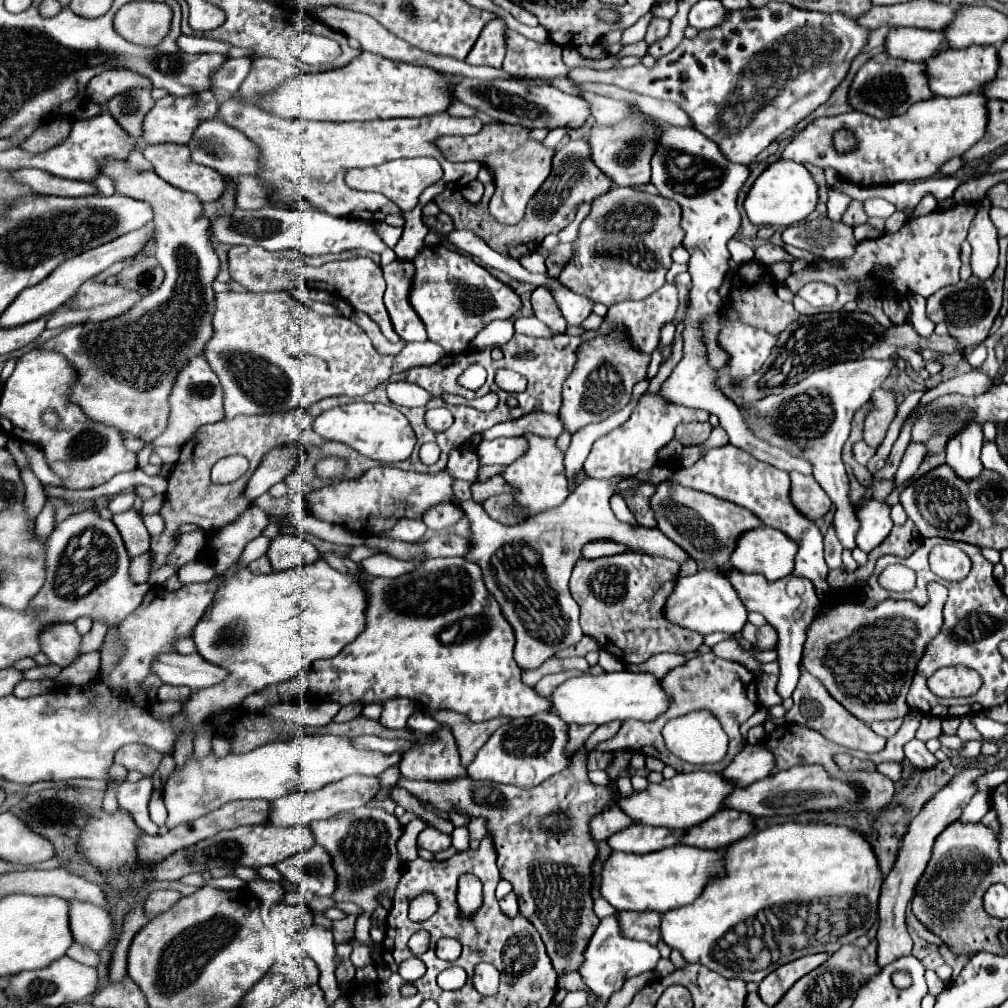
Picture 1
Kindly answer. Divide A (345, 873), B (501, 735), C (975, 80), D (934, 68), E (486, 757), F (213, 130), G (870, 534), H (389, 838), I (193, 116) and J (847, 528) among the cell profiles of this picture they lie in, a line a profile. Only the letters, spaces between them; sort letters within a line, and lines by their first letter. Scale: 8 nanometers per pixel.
A H
B E
C D
F
G
I
J

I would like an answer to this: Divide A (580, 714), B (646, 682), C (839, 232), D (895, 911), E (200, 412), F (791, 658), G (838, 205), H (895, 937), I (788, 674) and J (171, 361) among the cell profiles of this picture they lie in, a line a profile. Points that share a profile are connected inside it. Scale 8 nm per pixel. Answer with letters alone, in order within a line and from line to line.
A B
C
D H
E
F I
G
J

